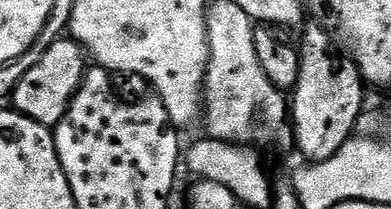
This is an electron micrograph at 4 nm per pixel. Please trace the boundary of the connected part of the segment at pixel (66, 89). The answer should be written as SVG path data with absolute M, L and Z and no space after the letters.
M64 37L55 42L49 52L33 65L18 85L21 97L20 112L39 124L54 127L67 115L67 111L86 74L87 55L75 40Z

